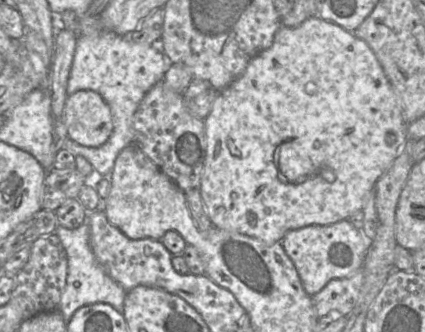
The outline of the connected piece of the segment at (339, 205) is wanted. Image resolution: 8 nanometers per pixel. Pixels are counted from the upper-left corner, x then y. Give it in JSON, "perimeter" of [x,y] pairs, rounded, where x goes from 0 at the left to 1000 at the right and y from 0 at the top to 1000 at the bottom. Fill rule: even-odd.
{"perimeter":[[[727,51],[694,84],[664,78],[647,108],[642,136],[605,166],[576,217],[539,262],[513,277],[501,328],[480,361],[487,461],[468,578],[487,648],[506,684],[602,717],[621,735],[659,732],[682,693],[729,678],[776,678],[852,633],[864,587],[880,572],[889,539],[915,506],[936,464],[939,443],[960,422],[960,373],[948,355],[929,277],[880,157],[831,96],[751,51]]]}

